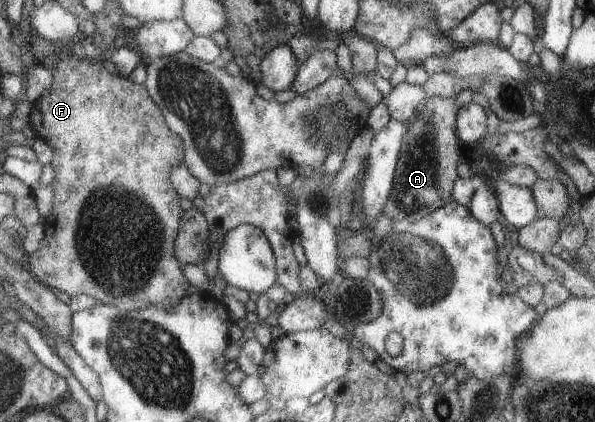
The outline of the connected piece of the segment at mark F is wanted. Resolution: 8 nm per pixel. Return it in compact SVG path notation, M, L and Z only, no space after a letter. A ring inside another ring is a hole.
M71 55L68 60L59 61L54 70L54 85L52 90L46 91L36 102L30 112L29 126L34 130L36 138L44 139L56 148L56 156L51 166L55 171L52 182L54 192L52 212L46 216L45 237L40 250L26 256L25 266L31 273L43 283L56 290L65 292L70 297L79 294L90 295L96 298L98 303L114 305L122 310L144 308L149 305L162 305L172 308L182 302L183 298L192 290L189 280L186 278L184 266L178 260L175 251L175 242L182 226L182 216L185 210L180 206L180 197L174 184L170 182L170 170L177 164L184 163L185 144L181 136L178 136L166 122L164 112L160 110L157 102L150 96L145 84L136 84L134 80L122 78L111 74L102 65L101 59ZM110 280L126 280L124 284L116 284L114 294L110 294Z

